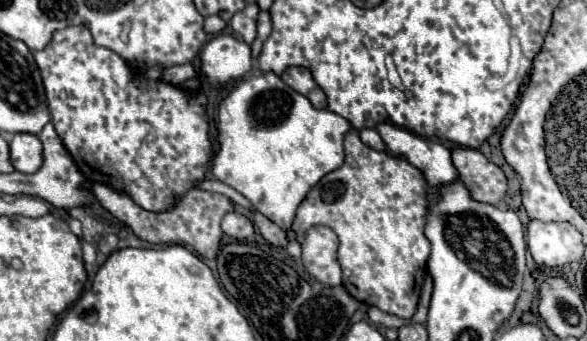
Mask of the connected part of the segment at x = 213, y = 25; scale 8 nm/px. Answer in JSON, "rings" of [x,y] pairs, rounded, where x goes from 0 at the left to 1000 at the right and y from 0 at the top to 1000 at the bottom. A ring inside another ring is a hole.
{"rings":[[[353,47],[349,70],[346,70],[346,82],[349,82],[353,100],[373,100],[376,88],[383,88],[383,76],[387,76],[387,65],[376,59],[373,47]]]}

